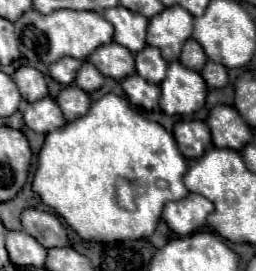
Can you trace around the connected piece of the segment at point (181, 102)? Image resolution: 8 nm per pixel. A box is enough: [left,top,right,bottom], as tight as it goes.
[160,61,208,115]

